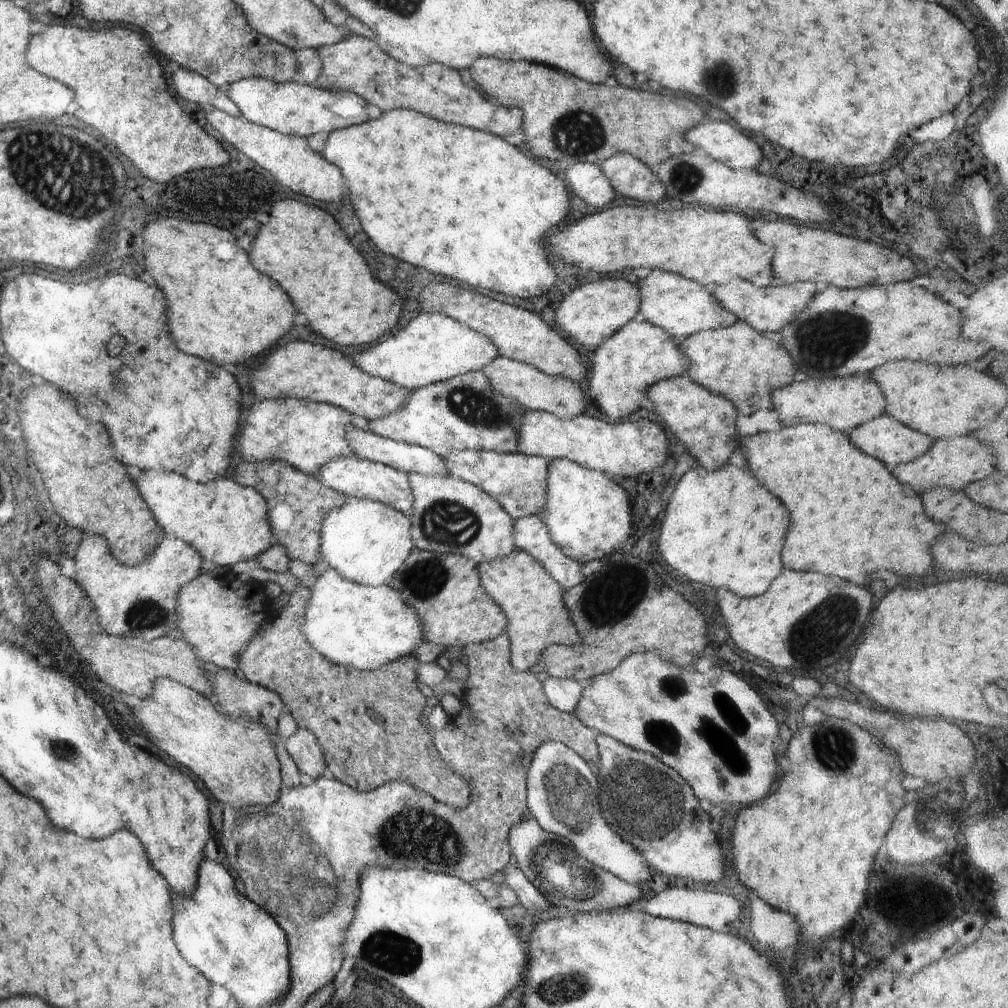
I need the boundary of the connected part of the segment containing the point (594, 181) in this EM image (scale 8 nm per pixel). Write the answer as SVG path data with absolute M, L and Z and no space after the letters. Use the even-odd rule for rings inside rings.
M596 163L564 165L562 176L567 188L588 206L602 208L619 196Z

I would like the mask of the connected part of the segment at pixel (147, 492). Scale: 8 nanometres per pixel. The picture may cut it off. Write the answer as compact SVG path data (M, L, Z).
M160 468L142 472L136 480L136 486L140 488L140 496L144 496L148 508L152 508L152 516L164 534L172 535L190 544L204 560L212 560L218 566L232 567L238 562L256 560L262 552L266 552L275 544L272 526L268 522L267 502L255 488L238 486L228 478L214 478L206 484L190 482L180 474L164 472Z

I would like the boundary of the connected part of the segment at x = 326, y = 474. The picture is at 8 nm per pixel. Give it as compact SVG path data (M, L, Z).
M352 455L348 458L336 458L336 460L326 462L318 470L315 478L318 478L324 486L328 486L346 497L368 498L368 500L382 502L382 504L391 506L394 510L402 512L408 517L412 516L414 494L412 494L408 474L404 471Z

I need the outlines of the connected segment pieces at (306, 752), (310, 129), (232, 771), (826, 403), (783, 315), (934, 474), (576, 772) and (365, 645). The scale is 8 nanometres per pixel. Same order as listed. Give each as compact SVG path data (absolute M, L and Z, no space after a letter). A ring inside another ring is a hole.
M304 728L296 730L284 743L289 757L302 774L314 779L320 777L327 765L316 736Z
M258 77L237 80L224 90L246 120L288 136L308 137L318 132L330 134L369 118L368 102L348 91L326 90L294 81L280 84Z
M156 678L152 686L152 696L138 704L134 712L140 712L142 716L134 716L144 732L150 736L150 740L168 756L172 756L176 762L192 770L198 778L204 780L206 788L212 792L212 796L224 804L232 806L248 806L248 804L274 804L282 790L282 768L276 756L276 748L272 742L272 736L268 728L258 720L248 718L230 718L226 714L220 714L218 708L199 692L173 681L171 678Z
M858 374L823 379L808 377L772 391L771 401L783 426L824 423L836 430L848 432L882 416L884 412L884 396L880 388L864 376L866 375Z
M732 280L728 284L716 286L714 298L730 310L733 316L740 318L749 324L754 330L762 332L780 332L784 324L788 324L814 296L814 284L812 282L796 282L788 286L778 286L778 288L756 288L751 282L746 280Z
M970 434L970 436L962 435L960 438L955 436L935 440L932 448L924 456L907 463L897 464L892 474L902 484L908 484L914 492L927 491L936 487L941 489L952 487L954 490L963 491L968 484L990 476L994 472L994 462L996 460L988 452L988 448L984 448L984 444L974 440Z
M558 741L544 742L533 753L526 786L528 810L536 822L546 832L570 840L578 854L589 863L634 886L646 882L654 874L642 854L606 824L601 814L600 784L589 764L577 752Z
M333 569L317 577L304 615L304 634L310 646L334 664L362 671L382 669L413 655L425 641L418 612L394 588L350 582Z

